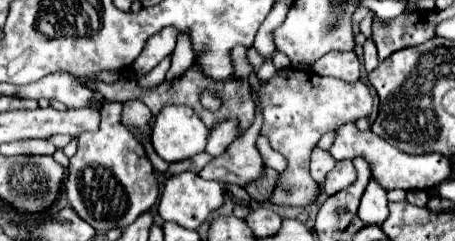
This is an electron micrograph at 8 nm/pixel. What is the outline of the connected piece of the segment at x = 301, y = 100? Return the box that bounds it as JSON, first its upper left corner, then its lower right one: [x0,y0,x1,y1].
[248,68,372,206]

